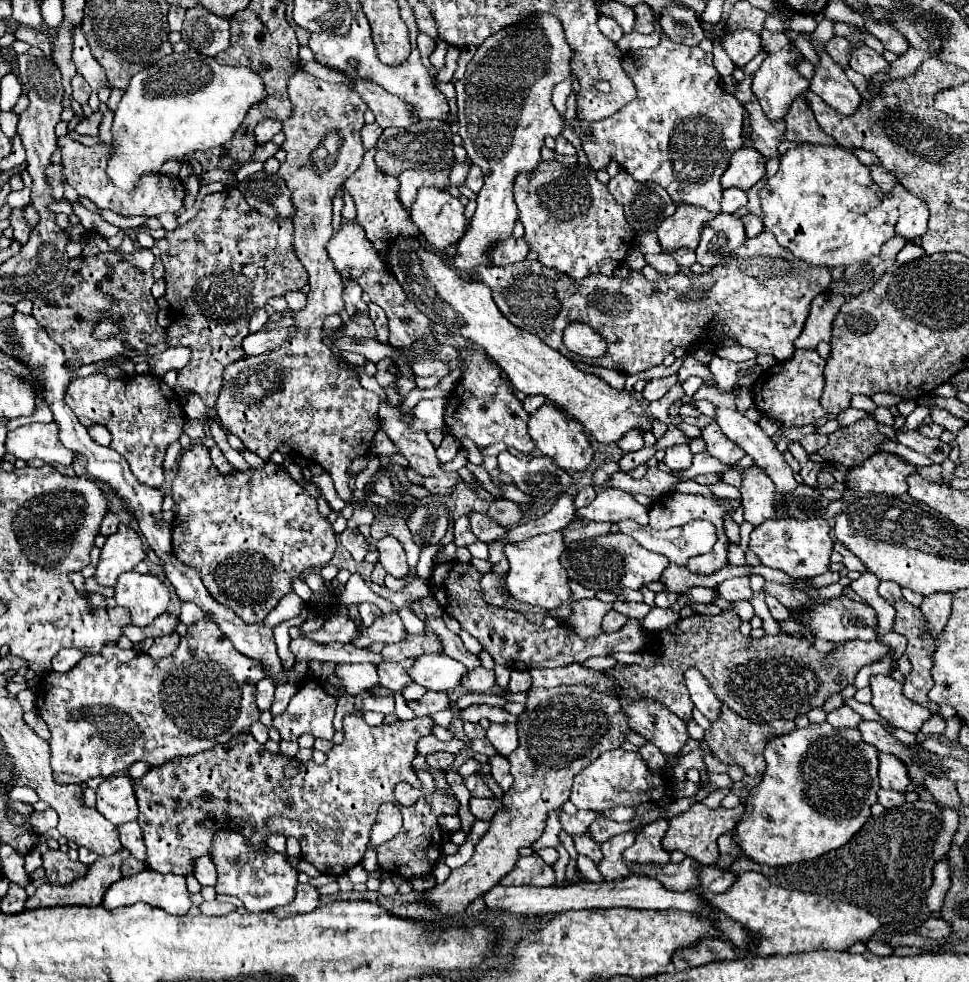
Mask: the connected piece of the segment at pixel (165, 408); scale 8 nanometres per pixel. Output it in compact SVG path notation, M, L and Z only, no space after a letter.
M103 374L77 378L69 384L65 404L77 414L85 416L113 434L113 450L117 450L131 466L139 482L157 488L163 482L163 458L171 442L183 434L185 414L179 396L161 378L123 376L109 380Z

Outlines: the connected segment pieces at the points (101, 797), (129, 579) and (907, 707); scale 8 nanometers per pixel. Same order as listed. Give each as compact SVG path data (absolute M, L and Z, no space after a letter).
M109 776L103 784L97 788L97 810L113 824L113 826L123 826L131 820L137 818L137 800L133 798L133 784L129 782L127 776Z
M125 572L117 580L115 600L119 606L129 608L135 626L147 626L167 612L169 590L153 574Z
M871 676L871 706L883 716L893 728L901 728L913 734L919 734L925 720L929 720L931 712L913 700L903 696L903 686L895 682L891 676Z

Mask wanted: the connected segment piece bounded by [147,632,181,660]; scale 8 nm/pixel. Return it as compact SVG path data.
M175 632L175 634L171 634L171 636L161 636L161 638L157 638L155 640L155 644L151 646L151 650L147 652L153 660L159 660L159 658L165 658L165 656L169 656L169 654L173 654L175 650L177 650L177 646L179 646L179 634Z

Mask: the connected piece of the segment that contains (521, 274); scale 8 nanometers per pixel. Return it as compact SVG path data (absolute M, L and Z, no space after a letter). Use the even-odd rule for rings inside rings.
M761 232L759 236L745 240L723 260L723 264L713 266L705 274L691 274L691 278L679 272L661 274L659 280L651 282L643 276L643 272L631 270L625 278L591 274L577 282L571 276L557 272L555 268L543 266L539 260L523 260L511 266L477 266L473 272L479 282L491 288L495 304L511 324L527 332L535 332L547 346L571 358L573 362L595 364L621 374L637 374L647 368L653 368L661 364L663 358L675 348L683 348L687 352L695 348L711 348L713 340L709 340L709 326L717 322L723 326L721 332L735 338L741 346L753 348L757 354L773 354L777 360L783 362L795 352L793 340L803 330L803 322L809 316L811 300L824 293L831 284L829 270L797 262L797 258L793 258L787 250L781 250L781 246L777 246L777 240L769 232ZM569 322L587 322L595 330L599 330L609 342L609 354L605 354L603 360L593 360L567 350L563 344L563 330Z

